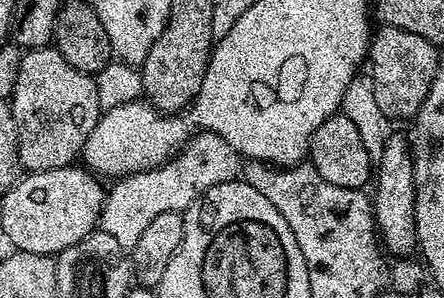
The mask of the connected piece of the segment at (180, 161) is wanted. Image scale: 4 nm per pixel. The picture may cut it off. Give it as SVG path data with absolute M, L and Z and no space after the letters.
M202 130L195 135L167 162L120 177L114 183L116 185L108 189L100 216L100 229L116 239L123 249L128 252L134 249L142 231L158 215L184 212L205 190L238 177L241 157L225 138Z

